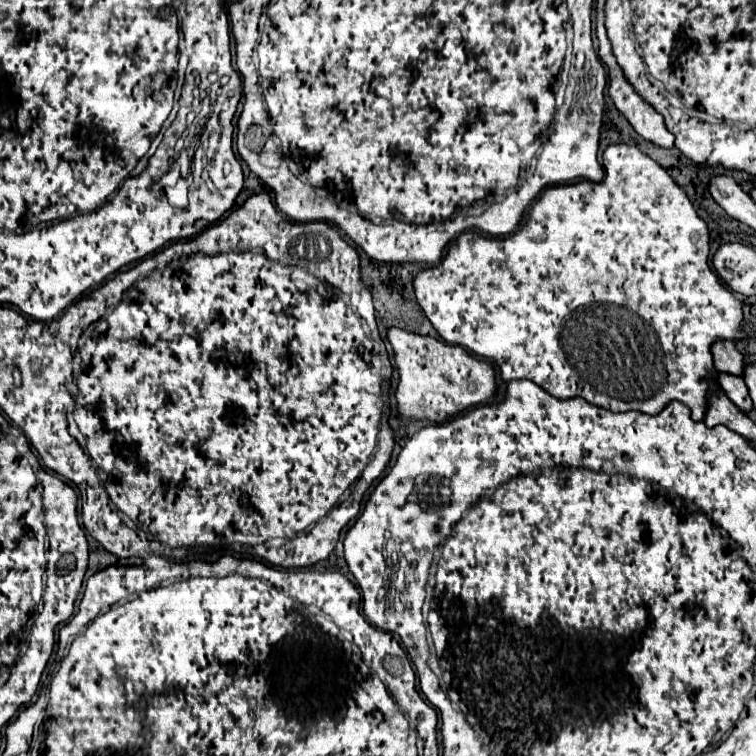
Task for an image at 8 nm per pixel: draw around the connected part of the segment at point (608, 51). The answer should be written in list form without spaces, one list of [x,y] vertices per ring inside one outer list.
[[[603,17],[603,21],[597,21],[595,33],[597,33],[597,39],[599,39],[599,59],[601,59],[601,61],[607,65],[607,69],[609,69],[609,95],[611,95],[615,107],[629,119],[629,123],[633,125],[633,129],[635,129],[641,137],[645,137],[647,141],[651,141],[651,143],[655,143],[655,145],[659,145],[659,147],[665,147],[665,149],[673,147],[673,139],[675,139],[675,137],[667,131],[667,127],[665,127],[665,123],[663,123],[663,117],[653,109],[653,105],[649,105],[649,103],[633,89],[633,85],[627,81],[623,69],[619,67],[619,63],[617,63],[617,59],[615,59],[615,55],[613,55],[613,49],[611,49],[611,41],[609,41],[609,37],[607,37],[607,31],[605,31],[605,17]]]

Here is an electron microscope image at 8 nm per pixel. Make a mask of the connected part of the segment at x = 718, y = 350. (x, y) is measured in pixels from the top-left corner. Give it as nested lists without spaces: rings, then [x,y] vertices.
[[[719,339],[711,345],[711,355],[715,369],[721,373],[731,373],[731,375],[741,375],[743,373],[743,355],[735,349],[731,341]]]

